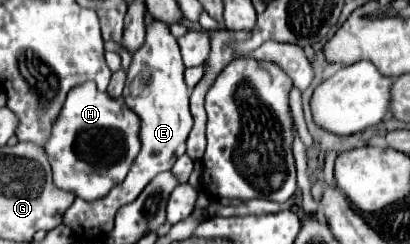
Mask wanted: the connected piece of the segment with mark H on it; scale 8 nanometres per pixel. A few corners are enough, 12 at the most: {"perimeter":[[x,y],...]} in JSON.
{"perimeter":[[84,83],[44,149],[60,189],[98,201],[140,151],[140,119]]}

